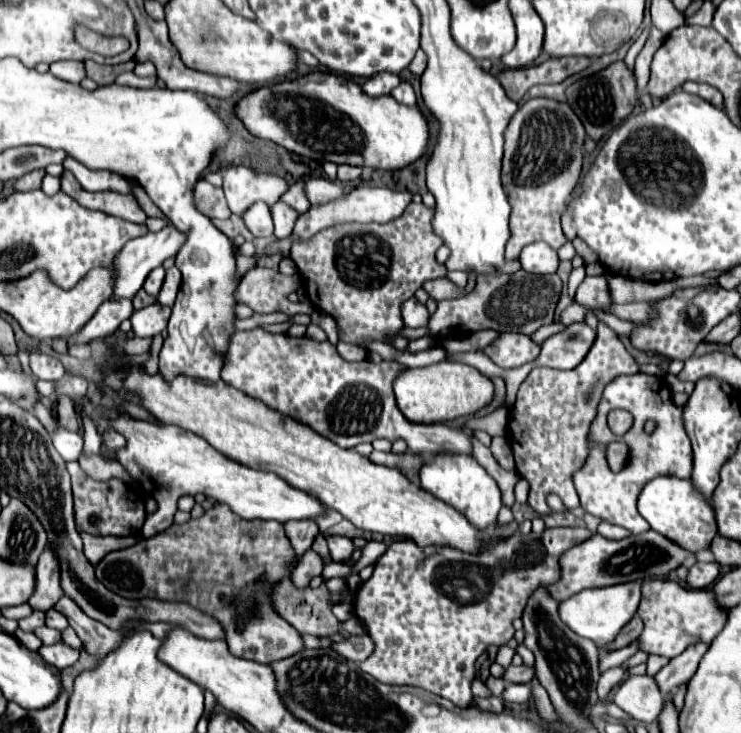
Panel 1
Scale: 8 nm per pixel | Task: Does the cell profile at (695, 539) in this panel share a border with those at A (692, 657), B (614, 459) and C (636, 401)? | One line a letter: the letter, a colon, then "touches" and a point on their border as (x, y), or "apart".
A: apart
B: apart
C: touches (642, 489)

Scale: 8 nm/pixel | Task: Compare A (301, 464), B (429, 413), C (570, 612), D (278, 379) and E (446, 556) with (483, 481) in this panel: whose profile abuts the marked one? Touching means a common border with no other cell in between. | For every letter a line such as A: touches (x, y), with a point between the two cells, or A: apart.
A: touches (454, 508)
B: apart
C: apart
D: touches (450, 451)
E: apart

